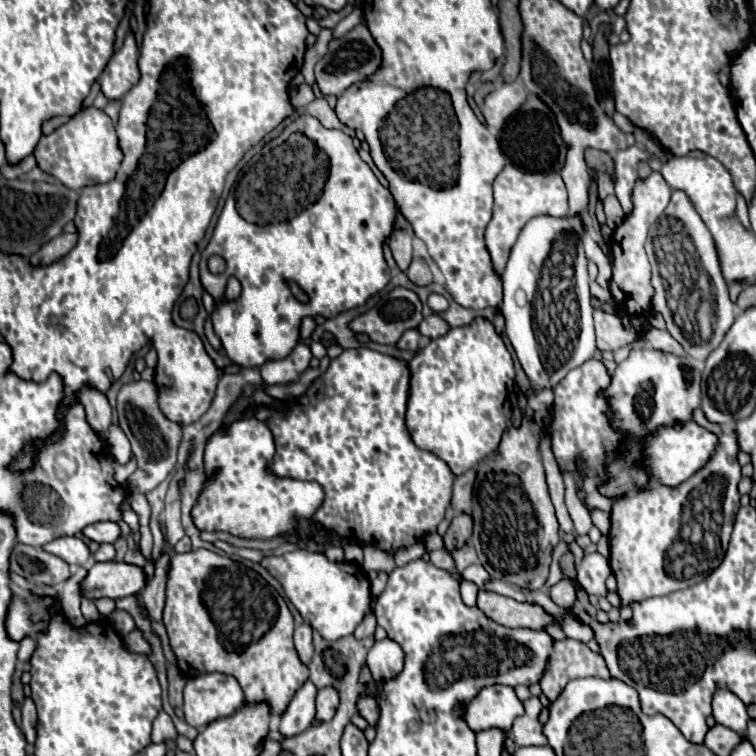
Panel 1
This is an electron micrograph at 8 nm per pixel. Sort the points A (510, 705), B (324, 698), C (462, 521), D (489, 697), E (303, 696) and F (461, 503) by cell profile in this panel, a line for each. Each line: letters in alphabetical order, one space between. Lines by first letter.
A D
B
C
E
F

